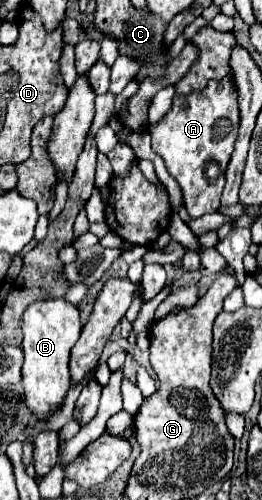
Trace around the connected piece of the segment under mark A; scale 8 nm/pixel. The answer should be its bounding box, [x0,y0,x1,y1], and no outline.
[149,78,239,218]

